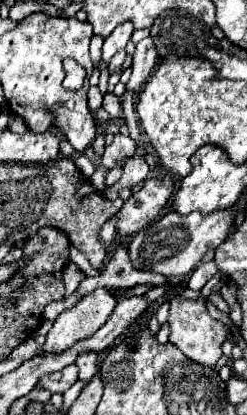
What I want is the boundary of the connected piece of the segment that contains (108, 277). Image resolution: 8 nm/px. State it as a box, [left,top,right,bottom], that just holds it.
[43,243,167,319]

